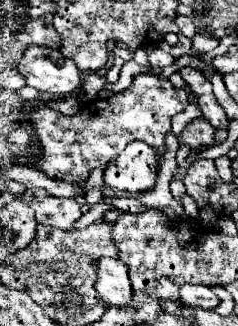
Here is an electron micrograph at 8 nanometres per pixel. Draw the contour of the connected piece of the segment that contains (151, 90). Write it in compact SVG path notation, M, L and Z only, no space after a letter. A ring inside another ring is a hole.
M139 74L133 76L133 84L125 92L91 100L81 106L75 116L65 116L51 108L35 106L29 110L29 122L35 122L35 134L41 146L37 168L51 178L77 182L83 186L91 170L105 168L133 140L153 146L161 158L167 152L165 134L171 132L171 118L183 112L187 104L187 92L183 88L175 88L163 74Z

